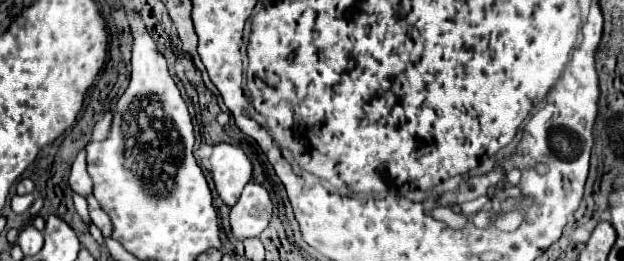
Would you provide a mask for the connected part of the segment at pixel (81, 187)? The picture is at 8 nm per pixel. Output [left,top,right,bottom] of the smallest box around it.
[69,150,93,198]

